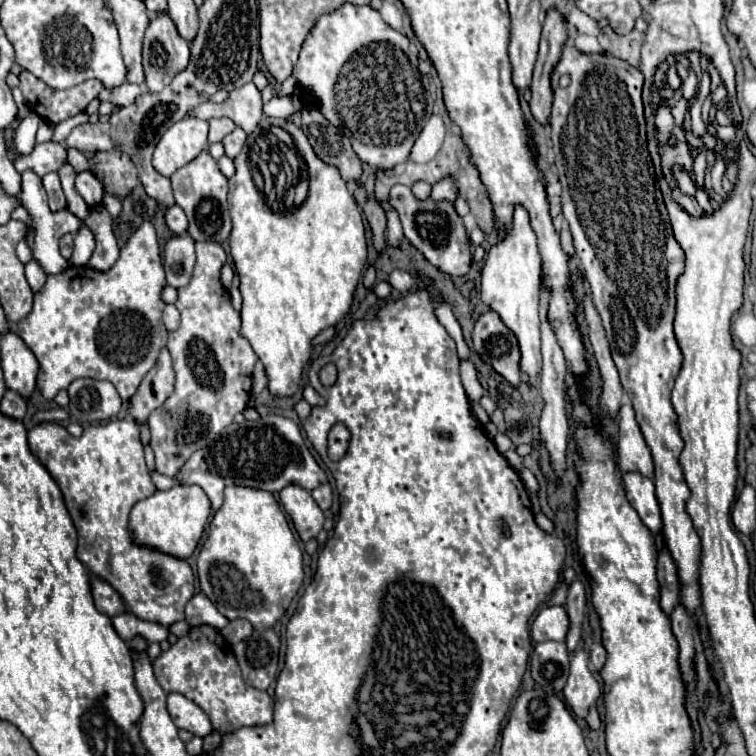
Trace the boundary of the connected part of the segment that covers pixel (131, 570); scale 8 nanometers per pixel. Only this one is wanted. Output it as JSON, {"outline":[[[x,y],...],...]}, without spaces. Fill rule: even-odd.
{"outline":[[[112,420],[106,424],[90,424],[84,428],[80,438],[68,434],[68,430],[56,422],[38,424],[28,432],[30,452],[40,460],[40,464],[50,472],[64,494],[66,508],[78,530],[76,556],[88,568],[90,574],[106,580],[126,602],[128,612],[146,622],[156,622],[162,626],[172,626],[178,620],[184,620],[184,606],[194,596],[194,574],[186,560],[162,554],[158,550],[136,546],[128,532],[128,514],[130,508],[156,492],[156,486],[150,480],[144,448],[140,444],[140,430],[134,420]]]}

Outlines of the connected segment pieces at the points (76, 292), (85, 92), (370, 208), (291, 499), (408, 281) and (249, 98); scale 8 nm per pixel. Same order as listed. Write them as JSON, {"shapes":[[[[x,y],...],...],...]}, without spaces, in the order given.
{"shapes":[[[[150,220],[138,226],[138,230],[128,238],[126,246],[120,250],[118,262],[106,270],[98,272],[92,268],[70,266],[58,276],[48,276],[42,292],[34,294],[32,312],[16,324],[16,334],[24,344],[34,352],[40,372],[38,372],[38,390],[44,398],[52,400],[58,390],[68,388],[76,378],[94,378],[108,380],[116,386],[122,400],[130,400],[138,390],[138,384],[146,372],[156,364],[158,352],[166,346],[166,328],[162,324],[162,288],[166,286],[164,268],[160,260],[160,248],[156,240],[156,230]]],[[[22,70],[20,90],[28,100],[30,108],[40,118],[50,120],[52,124],[60,124],[66,118],[84,112],[88,102],[100,94],[102,84],[98,84],[98,80],[86,80],[68,90],[54,90],[46,86],[42,80],[38,80],[34,74]]],[[[356,184],[354,194],[356,194],[356,200],[364,206],[364,214],[372,230],[372,244],[376,252],[382,252],[386,248],[386,212],[380,208],[376,200],[370,200],[366,196],[366,190],[362,186]]],[[[286,486],[280,492],[280,502],[288,512],[288,516],[292,518],[302,542],[308,542],[318,536],[324,524],[324,514],[318,508],[318,504],[314,504],[314,498],[310,496],[310,492],[298,486]]],[[[394,270],[394,272],[390,274],[388,282],[390,282],[392,288],[396,288],[400,294],[406,294],[406,292],[410,292],[410,290],[416,286],[414,278],[412,278],[408,272],[402,272],[402,270]]],[[[254,82],[244,84],[242,88],[230,92],[228,100],[222,104],[214,102],[202,102],[194,110],[190,110],[192,116],[198,116],[202,120],[210,118],[230,118],[238,128],[242,128],[246,134],[252,134],[258,122],[262,120],[262,100],[260,92],[256,90]]]]}

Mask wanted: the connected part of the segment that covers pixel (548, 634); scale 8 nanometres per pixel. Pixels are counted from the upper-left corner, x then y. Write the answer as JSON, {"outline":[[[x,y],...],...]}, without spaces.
{"outline":[[[548,606],[538,612],[538,616],[532,622],[532,640],[534,642],[544,642],[544,640],[554,640],[562,642],[568,632],[568,616],[564,606]]]}

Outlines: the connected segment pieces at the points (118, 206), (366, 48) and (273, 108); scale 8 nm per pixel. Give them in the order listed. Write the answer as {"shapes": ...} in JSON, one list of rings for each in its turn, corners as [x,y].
{"shapes":[[[[104,190],[102,204],[104,204],[104,208],[110,212],[110,216],[112,216],[114,220],[120,216],[120,212],[122,212],[122,200],[120,200],[116,194],[112,194],[112,192],[106,192],[106,190]]],[[[344,4],[316,22],[292,72],[322,116],[348,136],[358,158],[378,170],[404,164],[420,134],[408,100],[408,76],[416,72],[406,50],[408,38],[384,24],[374,8]]],[[[276,94],[264,106],[264,114],[272,116],[272,118],[292,118],[292,114],[296,114],[296,112],[298,112],[298,108],[292,102],[292,98],[278,98]]]]}

